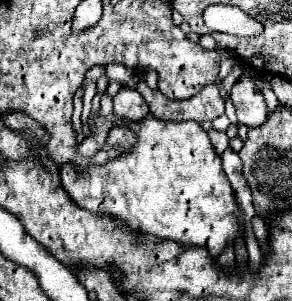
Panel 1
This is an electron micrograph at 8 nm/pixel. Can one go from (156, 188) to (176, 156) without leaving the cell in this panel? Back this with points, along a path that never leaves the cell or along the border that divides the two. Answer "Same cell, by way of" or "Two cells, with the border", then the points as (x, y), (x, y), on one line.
Same cell, by way of (167, 176)

